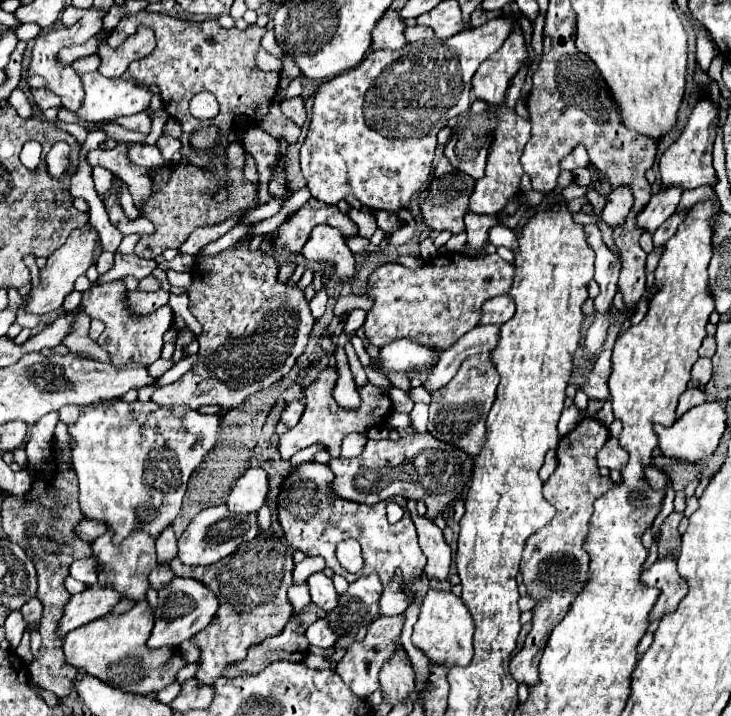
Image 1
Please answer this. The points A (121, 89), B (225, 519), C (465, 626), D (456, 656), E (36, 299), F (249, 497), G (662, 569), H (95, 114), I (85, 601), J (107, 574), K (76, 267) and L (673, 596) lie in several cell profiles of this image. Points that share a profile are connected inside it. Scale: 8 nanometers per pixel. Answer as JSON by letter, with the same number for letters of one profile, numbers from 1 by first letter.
{"A":1,"B":2,"C":3,"D":3,"E":4,"F":5,"G":6,"H":1,"I":7,"J":8,"K":4,"L":6}

